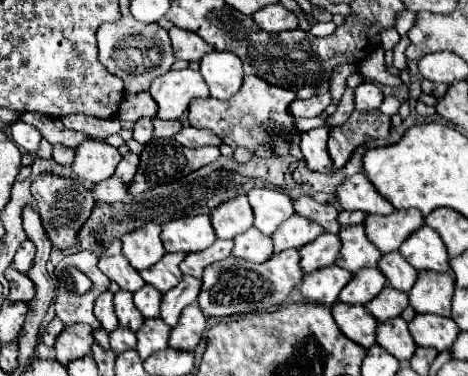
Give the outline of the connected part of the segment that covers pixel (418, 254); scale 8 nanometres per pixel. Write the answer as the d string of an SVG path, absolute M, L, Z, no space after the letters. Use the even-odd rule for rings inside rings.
M427 225L415 231L399 249L399 253L417 269L437 271L437 273L449 273L449 255L445 249L445 243L441 237L437 237L437 231L429 229Z

